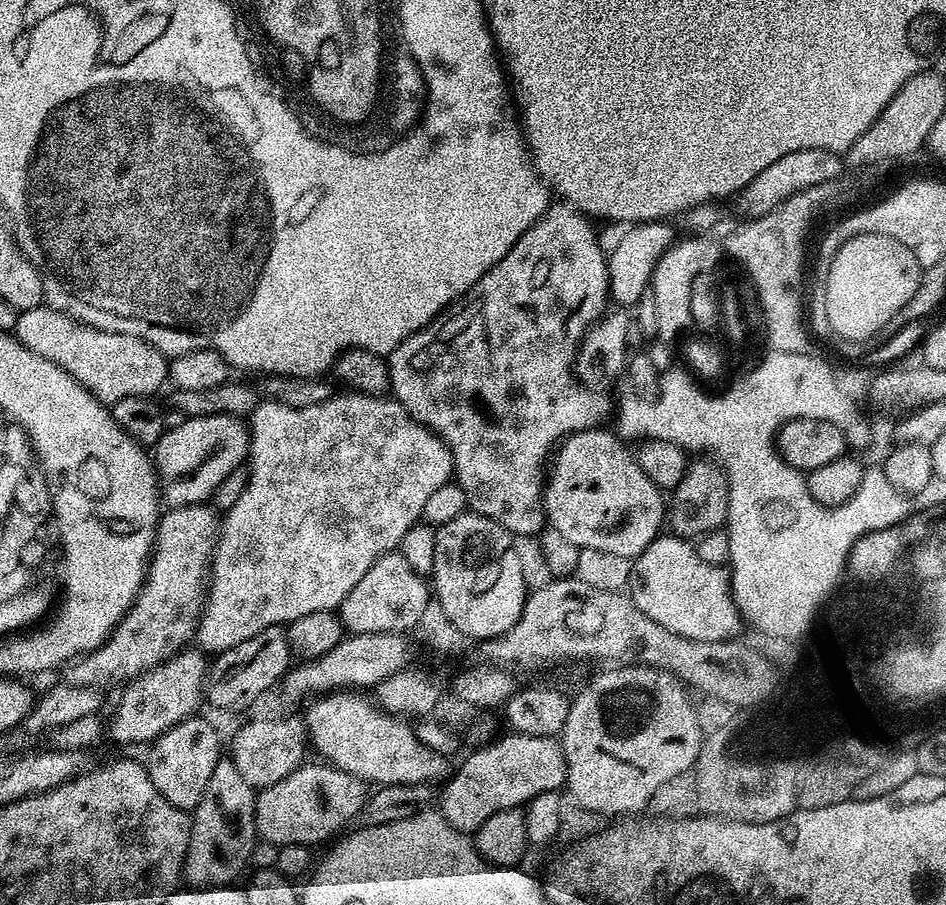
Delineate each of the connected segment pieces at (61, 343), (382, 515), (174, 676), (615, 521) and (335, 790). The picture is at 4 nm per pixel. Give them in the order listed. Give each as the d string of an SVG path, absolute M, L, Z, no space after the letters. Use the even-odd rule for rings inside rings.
M47 306L19 313L14 335L22 346L34 350L34 354L70 373L105 406L131 396L155 397L155 392L168 380L169 361L145 340L122 334L119 330L107 332L101 328L92 328L78 322L73 316L67 316L65 312Z
M334 394L326 402L318 402L318 406L282 406L273 400L264 400L257 403L252 415L247 417L248 426L248 454L246 467L248 481L246 490L223 513L218 524L216 537L216 550L212 554L210 565L210 579L206 584L206 603L204 611L200 614L200 624L196 627L195 643L205 653L219 654L238 646L238 642L246 642L246 638L254 638L267 628L287 626L293 620L302 618L302 614L315 612L331 612L339 609L341 602L358 586L362 574L374 566L378 558L386 553L399 549L406 530L410 530L421 519L423 507L443 484L453 479L452 455L436 433L419 424L394 398L381 398L380 396L365 396L363 394L348 394L340 396Z
M181 650L155 668L140 673L124 688L112 717L106 720L106 736L116 744L144 744L157 740L178 722L201 711L206 696L210 660L203 651Z
M603 427L573 432L555 449L546 480L546 520L579 550L605 551L635 558L661 535L666 524L666 500L661 489L640 468L629 445Z
M305 762L286 774L282 782L274 782L274 786L256 792L256 830L261 841L269 840L272 846L317 846L330 839L339 828L347 829L350 818L362 810L366 799L365 781L327 762L319 763Z

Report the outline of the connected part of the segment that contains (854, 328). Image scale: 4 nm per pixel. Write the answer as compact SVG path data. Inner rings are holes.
M862 234L850 238L838 250L830 266L829 280L825 283L825 321L837 332L841 341L871 341L877 332L914 298L914 290L920 285L922 265L916 261L912 249L902 246L902 242L894 242L894 238L886 238L882 234Z

